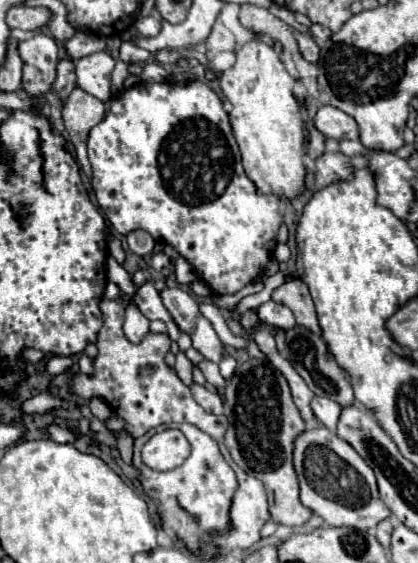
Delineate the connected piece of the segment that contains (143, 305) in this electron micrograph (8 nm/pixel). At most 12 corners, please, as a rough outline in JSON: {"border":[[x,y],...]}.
{"border":[[151,280],[135,294],[135,304],[149,320],[163,320],[171,340],[181,330],[163,306]]}

